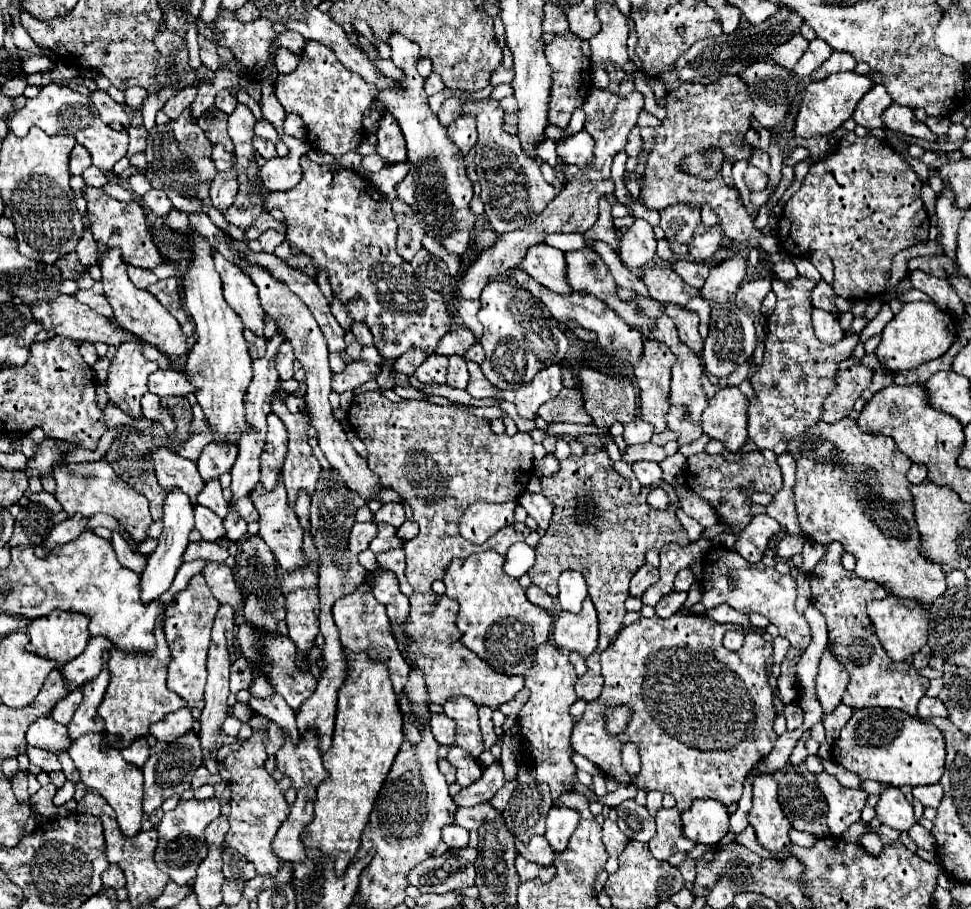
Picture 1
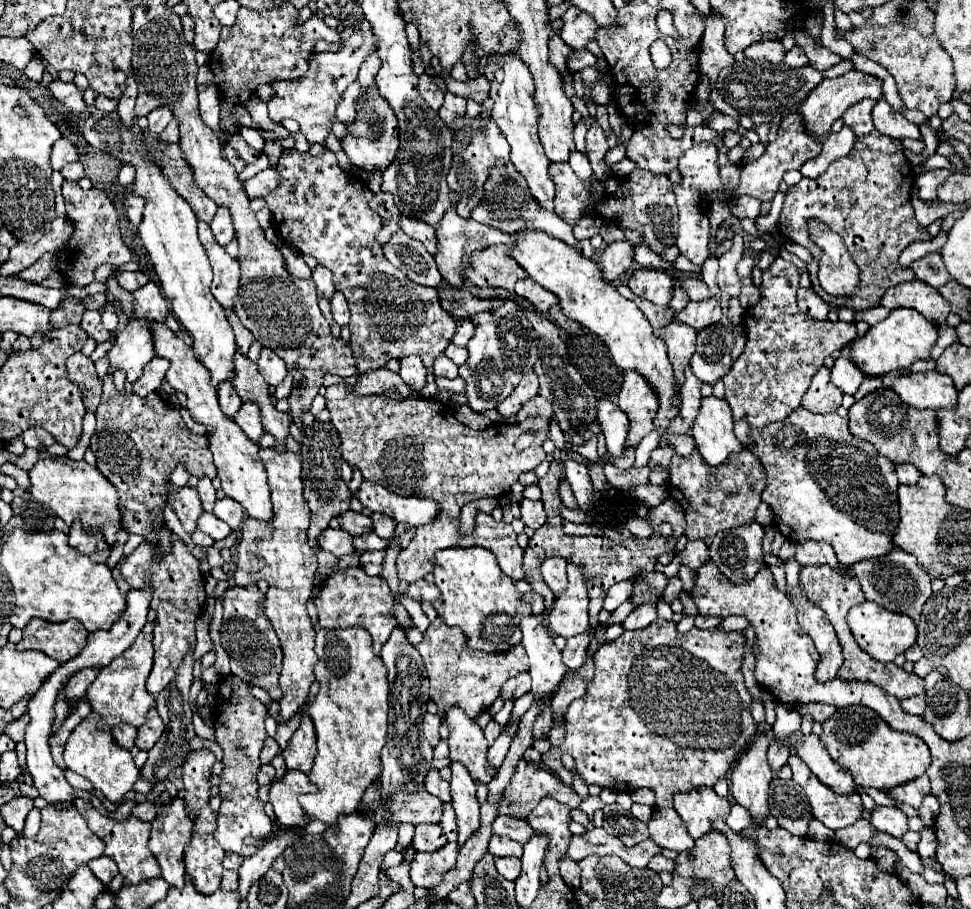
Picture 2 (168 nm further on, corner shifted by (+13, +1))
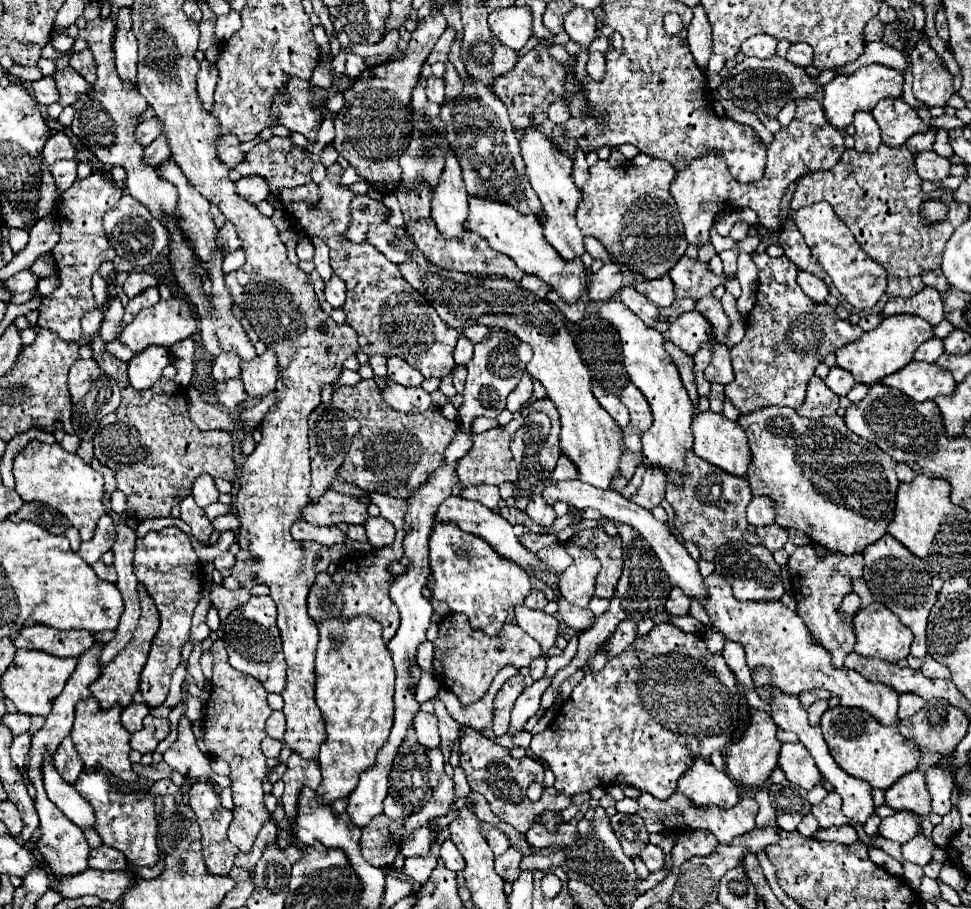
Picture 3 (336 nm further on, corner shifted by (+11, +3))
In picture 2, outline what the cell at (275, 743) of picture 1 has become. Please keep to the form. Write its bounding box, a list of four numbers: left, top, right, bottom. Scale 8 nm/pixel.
[260,737,279,764]

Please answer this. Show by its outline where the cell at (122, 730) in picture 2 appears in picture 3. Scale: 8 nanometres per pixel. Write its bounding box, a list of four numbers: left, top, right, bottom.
[121,702,149,734]

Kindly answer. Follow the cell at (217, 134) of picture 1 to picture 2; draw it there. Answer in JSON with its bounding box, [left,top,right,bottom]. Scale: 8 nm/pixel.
[197,84,225,140]

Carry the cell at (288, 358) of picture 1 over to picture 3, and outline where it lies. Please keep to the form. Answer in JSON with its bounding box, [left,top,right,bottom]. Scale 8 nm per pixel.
[241,350,277,398]

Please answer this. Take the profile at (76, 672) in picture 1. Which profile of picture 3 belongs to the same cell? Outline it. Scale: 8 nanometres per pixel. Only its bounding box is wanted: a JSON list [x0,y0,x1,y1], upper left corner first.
[45,760,95,830]

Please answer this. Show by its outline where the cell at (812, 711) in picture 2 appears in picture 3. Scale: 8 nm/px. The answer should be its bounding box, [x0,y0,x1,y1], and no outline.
[799,688,831,708]

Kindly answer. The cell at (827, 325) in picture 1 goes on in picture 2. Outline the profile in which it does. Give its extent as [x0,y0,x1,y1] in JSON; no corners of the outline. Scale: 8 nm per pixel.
[797,288,829,320]

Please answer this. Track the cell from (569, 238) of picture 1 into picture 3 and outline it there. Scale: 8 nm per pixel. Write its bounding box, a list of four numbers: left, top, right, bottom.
[431,150,467,238]

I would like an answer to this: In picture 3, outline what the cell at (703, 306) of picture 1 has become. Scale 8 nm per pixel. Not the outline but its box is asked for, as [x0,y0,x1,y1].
[669,256,742,300]

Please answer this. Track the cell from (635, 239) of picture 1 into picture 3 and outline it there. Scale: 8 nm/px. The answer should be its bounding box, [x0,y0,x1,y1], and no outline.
[587,264,621,302]

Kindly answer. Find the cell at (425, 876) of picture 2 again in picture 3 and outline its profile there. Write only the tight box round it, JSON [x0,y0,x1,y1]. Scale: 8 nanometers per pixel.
[441,840,465,872]

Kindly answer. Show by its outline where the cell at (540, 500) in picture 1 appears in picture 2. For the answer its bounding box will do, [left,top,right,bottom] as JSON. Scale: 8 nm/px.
[519,498,547,530]

